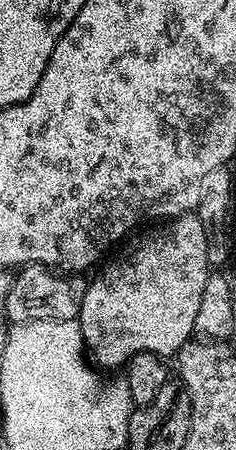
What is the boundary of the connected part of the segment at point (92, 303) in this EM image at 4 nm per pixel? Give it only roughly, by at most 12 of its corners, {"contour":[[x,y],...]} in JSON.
{"contour":[[184,213],[84,287],[100,369],[171,358],[196,333],[206,231]]}

